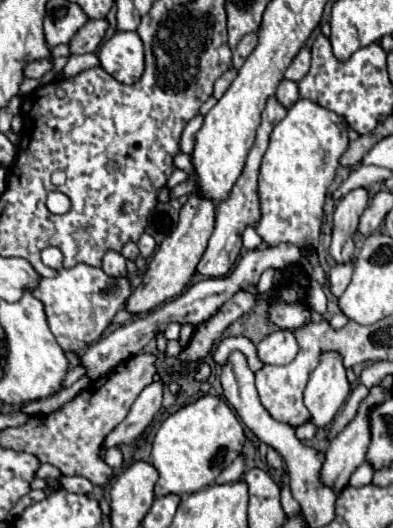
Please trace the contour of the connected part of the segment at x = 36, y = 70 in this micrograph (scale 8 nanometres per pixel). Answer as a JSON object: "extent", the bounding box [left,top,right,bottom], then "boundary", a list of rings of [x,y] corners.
{"extent":[24,60,54,78],"boundary":[[[36,60],[36,62],[30,62],[24,68],[24,74],[26,74],[26,78],[42,78],[52,68],[54,68],[54,62],[52,60]]]}

